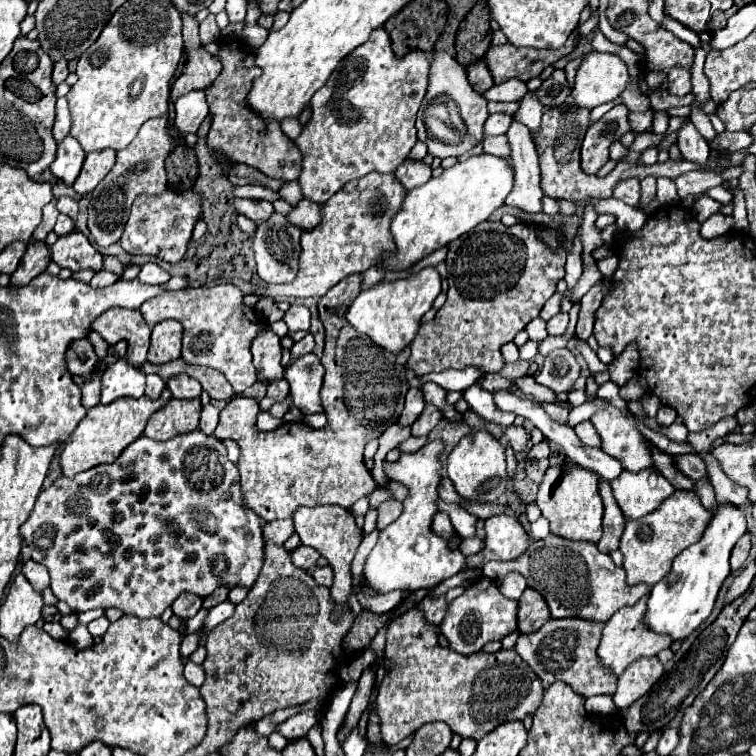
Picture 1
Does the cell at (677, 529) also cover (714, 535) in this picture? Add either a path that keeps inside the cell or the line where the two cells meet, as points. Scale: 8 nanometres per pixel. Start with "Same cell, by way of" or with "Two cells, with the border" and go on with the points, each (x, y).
Two cells, with the border (651, 588), (670, 573), (674, 557), (677, 557), (684, 549), (687, 549), (702, 538), (710, 522), (711, 512)

